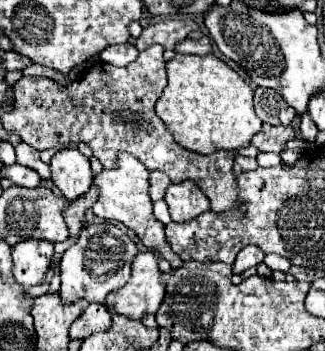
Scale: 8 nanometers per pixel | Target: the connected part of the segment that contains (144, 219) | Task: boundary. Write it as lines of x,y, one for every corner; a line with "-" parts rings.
120,153
118,159
118,169
104,169
100,175
94,177
94,183
100,189
100,199
94,203
92,211
94,215
98,215
100,219
108,219
108,221
120,221
124,223
128,229
132,229
136,233
136,237
148,247
154,249
154,253
158,253
160,257
164,257
172,269
178,269
184,261
178,257
178,253
174,253
164,237
164,225
152,215
152,201
150,201
150,183
148,183
148,169
140,165
140,161
136,157
132,157
130,153

